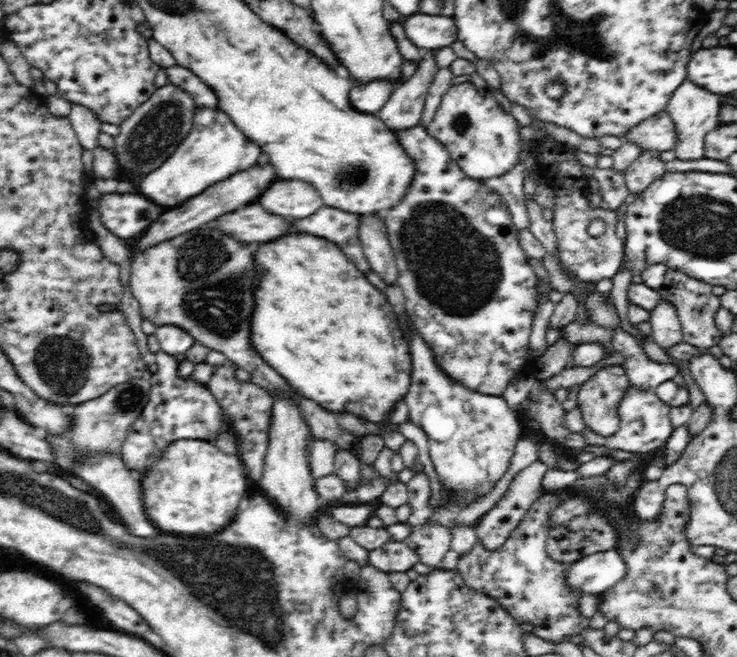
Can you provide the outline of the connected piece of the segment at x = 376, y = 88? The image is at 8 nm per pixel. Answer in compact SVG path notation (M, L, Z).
M386 79L360 83L350 93L350 105L358 112L376 114L394 92L397 85Z

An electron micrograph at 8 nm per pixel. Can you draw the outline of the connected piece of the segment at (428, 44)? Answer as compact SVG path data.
M416 12L406 16L403 28L407 38L421 50L440 50L458 40L458 29L452 17L430 16Z

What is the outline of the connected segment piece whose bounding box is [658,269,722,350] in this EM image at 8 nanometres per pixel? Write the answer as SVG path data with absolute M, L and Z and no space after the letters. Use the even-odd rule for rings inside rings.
M668 269L664 278L664 285L658 290L661 298L670 302L674 307L682 324L683 342L707 350L719 344L721 331L716 327L715 315L719 312L720 298L712 294L712 286L702 280L696 280L679 270Z

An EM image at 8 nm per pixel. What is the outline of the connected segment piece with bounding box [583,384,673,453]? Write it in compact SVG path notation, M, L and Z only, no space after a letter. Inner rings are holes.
M634 385L625 390L621 403L617 406L617 415L620 417L620 428L616 434L604 437L593 432L590 428L584 428L584 438L587 449L601 453L603 448L607 450L618 449L624 452L648 453L654 449L664 448L666 441L670 438L672 421L670 421L671 406L658 398L655 389L644 391L636 389Z

